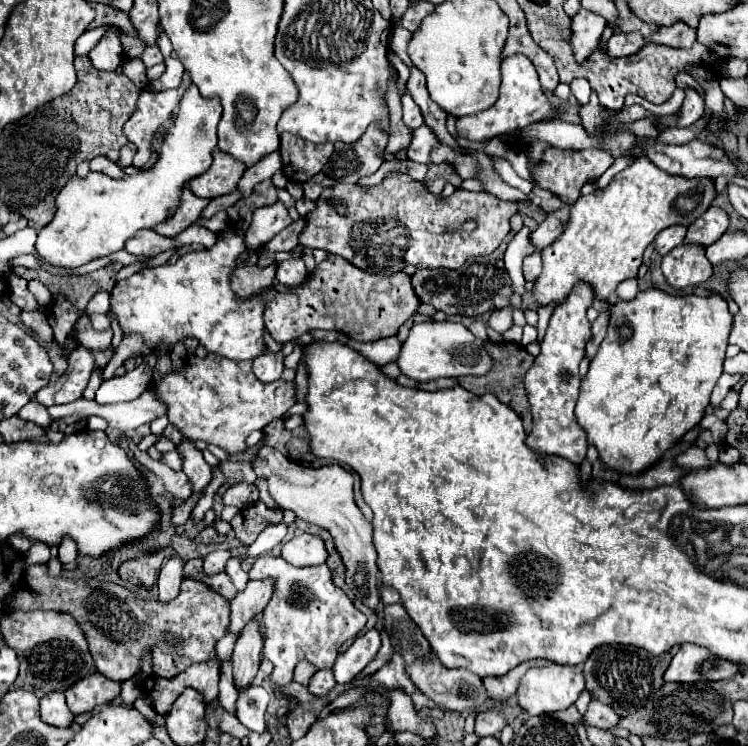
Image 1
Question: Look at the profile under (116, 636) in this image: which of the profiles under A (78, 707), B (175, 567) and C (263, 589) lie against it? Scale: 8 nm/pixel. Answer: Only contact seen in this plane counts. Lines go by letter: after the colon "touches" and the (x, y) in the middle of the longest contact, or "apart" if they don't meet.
A: touches (106, 676)
B: touches (177, 593)
C: touches (229, 616)

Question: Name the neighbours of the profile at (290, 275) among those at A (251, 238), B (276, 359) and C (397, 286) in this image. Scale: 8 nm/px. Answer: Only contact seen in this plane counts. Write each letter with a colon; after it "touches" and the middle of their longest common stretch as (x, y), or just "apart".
A: apart
B: apart
C: touches (301, 283)

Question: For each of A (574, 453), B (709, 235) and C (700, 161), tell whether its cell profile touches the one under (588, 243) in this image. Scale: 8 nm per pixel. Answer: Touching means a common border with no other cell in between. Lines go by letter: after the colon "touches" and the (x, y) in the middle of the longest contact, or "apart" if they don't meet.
A: touches (575, 285)
B: touches (698, 216)
C: touches (671, 173)

